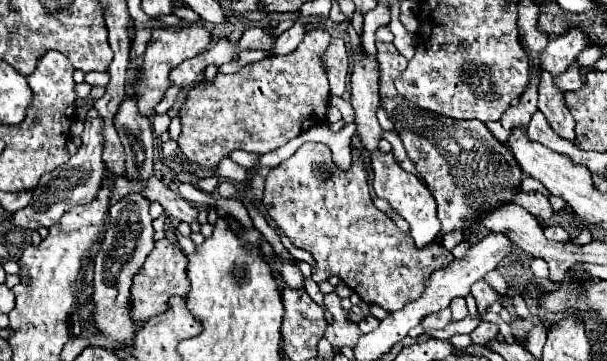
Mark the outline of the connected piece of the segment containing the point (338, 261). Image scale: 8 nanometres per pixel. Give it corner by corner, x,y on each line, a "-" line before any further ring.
305,142
283,164
271,168
265,180
263,204
291,244
311,252
315,260
311,278
317,284
329,276
337,276
359,294
363,302
395,312
403,308
407,300
415,300
415,296
423,292
427,276
451,264
453,254
437,242
417,248
409,232
401,232
391,218
379,212
369,196
361,148
351,144
351,156
351,170
336,171
327,144

